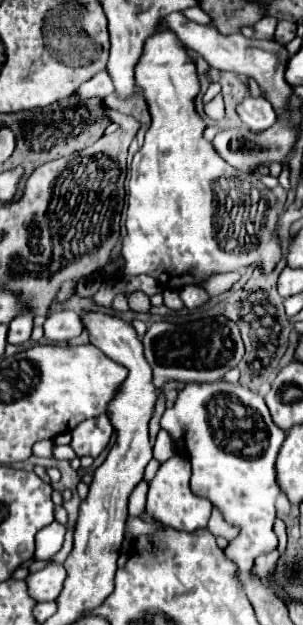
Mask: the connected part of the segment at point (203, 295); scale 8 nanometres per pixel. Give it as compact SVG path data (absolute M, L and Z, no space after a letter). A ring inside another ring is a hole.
M186 285L186 287L182 287L178 293L180 293L180 299L184 301L184 305L186 305L188 309L200 307L200 305L204 305L204 303L210 299L208 293L206 293L200 285Z

